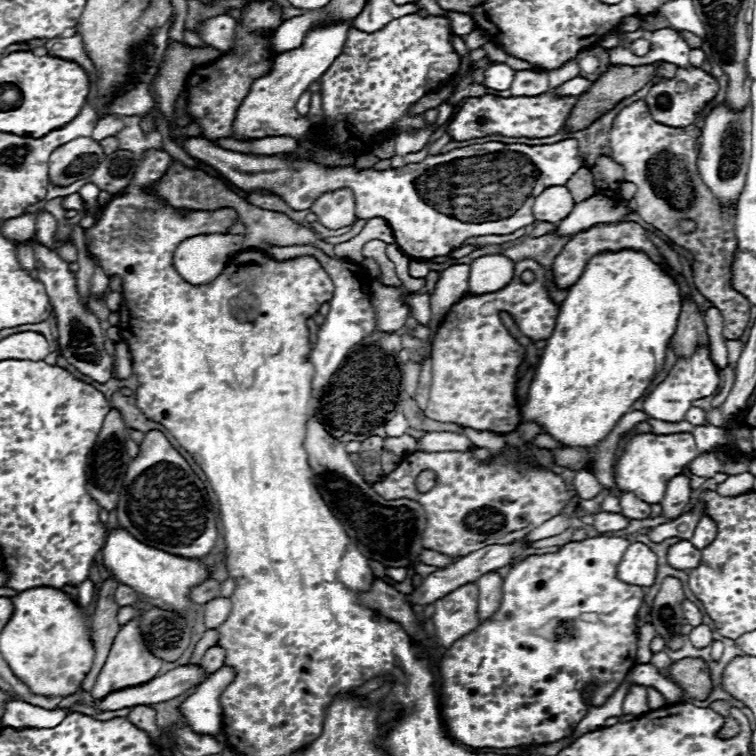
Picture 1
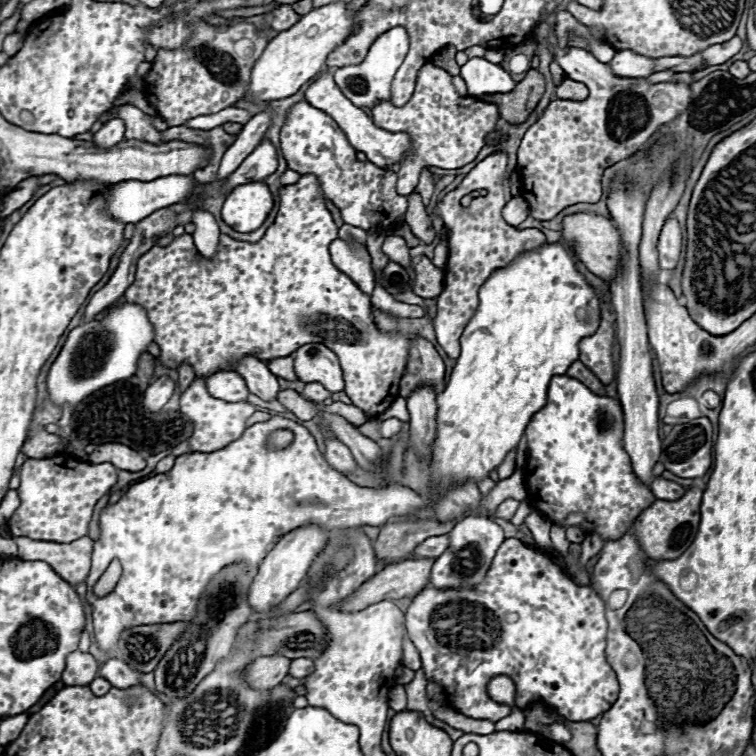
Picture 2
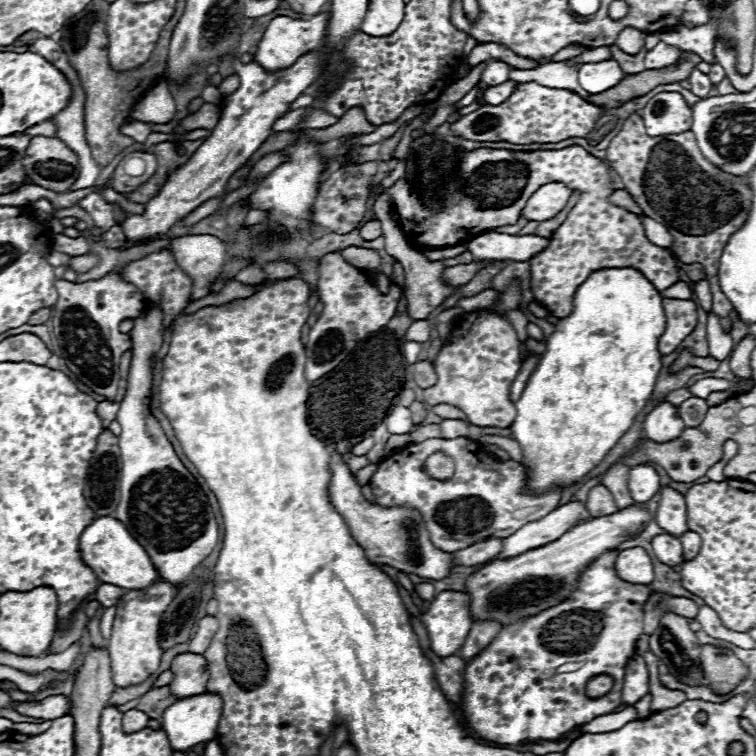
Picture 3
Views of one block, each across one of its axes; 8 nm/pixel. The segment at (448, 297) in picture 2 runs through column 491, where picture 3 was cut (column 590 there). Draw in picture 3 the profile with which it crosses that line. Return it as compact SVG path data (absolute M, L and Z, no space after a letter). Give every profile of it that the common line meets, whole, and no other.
M580 146L536 152L492 148L472 150L458 162L456 174L448 174L444 178L444 186L440 186L438 194L438 204L444 204L440 204L438 210L430 210L418 194L412 194L406 180L398 180L392 188L380 192L386 192L394 200L394 210L398 212L408 240L416 248L422 248L454 246L472 240L484 230L490 232L500 226L516 224L528 198L540 186L550 182L562 182L568 188L582 192L568 218L550 236L550 244L530 260L530 288L534 298L548 310L550 316L566 318L572 312L572 296L576 294L576 288L586 282L592 270L632 266L640 270L660 294L680 280L680 268L672 252L646 238L644 224L636 214L608 202L608 196L614 192L608 168L602 160L594 158Z

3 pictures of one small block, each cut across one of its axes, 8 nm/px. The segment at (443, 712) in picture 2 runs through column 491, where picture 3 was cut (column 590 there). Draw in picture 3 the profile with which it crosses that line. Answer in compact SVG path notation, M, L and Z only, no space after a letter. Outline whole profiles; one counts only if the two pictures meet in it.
M628 706L622 712L614 712L614 714L604 714L594 718L588 724L582 724L578 730L580 732L588 732L588 734L598 734L598 732L610 732L610 730L618 730L620 726L632 722L636 718L636 710L632 706Z

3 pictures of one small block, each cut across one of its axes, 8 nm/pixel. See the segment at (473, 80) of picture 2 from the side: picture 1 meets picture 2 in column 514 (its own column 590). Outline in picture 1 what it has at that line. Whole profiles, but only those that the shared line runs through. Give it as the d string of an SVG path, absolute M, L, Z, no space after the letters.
M576 76L576 78L564 82L562 86L554 88L552 94L556 94L556 96L580 96L584 90L588 90L588 86L592 86L590 80L586 80L582 76Z

